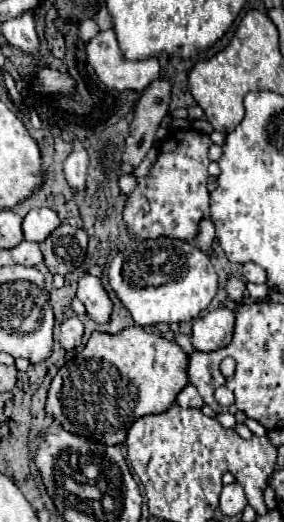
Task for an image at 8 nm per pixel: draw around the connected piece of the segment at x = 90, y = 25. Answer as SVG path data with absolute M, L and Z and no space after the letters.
M86 19L86 21L82 21L82 23L80 23L80 31L78 31L78 35L80 35L80 39L82 39L82 41L86 41L86 43L88 43L92 37L96 37L96 35L98 35L98 31L100 31L100 29L98 29L96 21L94 21L94 19Z

